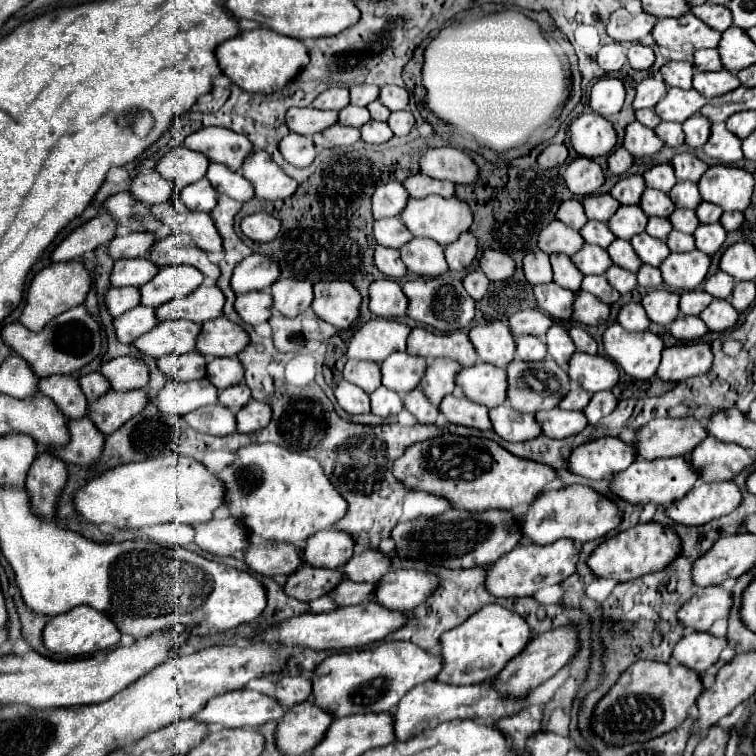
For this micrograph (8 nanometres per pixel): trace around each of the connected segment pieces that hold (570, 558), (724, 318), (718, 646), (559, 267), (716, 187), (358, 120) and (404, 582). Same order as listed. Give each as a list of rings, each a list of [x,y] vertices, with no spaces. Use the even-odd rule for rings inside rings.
[[[560,539],[558,543],[550,545],[534,545],[520,541],[510,553],[500,557],[496,563],[486,567],[486,581],[484,587],[494,597],[528,597],[534,595],[538,589],[556,585],[570,577],[576,571],[580,549],[570,539]]]
[[[714,299],[714,303],[710,303],[698,317],[706,323],[710,333],[720,333],[734,327],[734,323],[738,321],[738,311],[734,311],[728,301]]]
[[[686,631],[684,637],[672,649],[672,657],[694,673],[706,671],[716,663],[720,651],[726,647],[726,639],[716,639],[702,631]]]
[[[550,255],[550,263],[552,263],[552,281],[558,283],[560,287],[568,289],[568,291],[578,291],[580,289],[580,281],[582,281],[582,273],[574,267],[574,263],[570,263],[568,255]]]
[[[712,165],[698,181],[700,197],[724,211],[744,211],[730,207],[748,207],[754,193],[754,179],[748,171],[728,165]]]
[[[348,105],[338,113],[338,123],[340,125],[350,125],[350,127],[362,127],[364,123],[370,121],[370,113],[366,111],[366,107],[356,107],[356,105]]]
[[[392,569],[376,585],[372,601],[390,611],[412,611],[438,587],[438,577],[416,569]]]

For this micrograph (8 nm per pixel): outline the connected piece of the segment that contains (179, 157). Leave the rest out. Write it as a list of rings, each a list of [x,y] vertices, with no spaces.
[[[176,147],[158,161],[154,171],[170,179],[176,187],[186,187],[204,177],[206,163],[208,159],[204,155],[198,155],[186,147]]]

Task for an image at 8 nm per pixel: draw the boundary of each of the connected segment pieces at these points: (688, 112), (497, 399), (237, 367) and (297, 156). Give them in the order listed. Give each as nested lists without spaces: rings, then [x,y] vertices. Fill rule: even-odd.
[[[668,89],[668,93],[664,95],[662,101],[656,103],[654,111],[662,121],[676,121],[676,123],[684,123],[686,119],[680,117],[692,117],[694,113],[700,111],[700,107],[706,103],[708,99],[704,95],[698,95],[698,91],[694,89]],[[678,117],[678,119],[676,119]]]
[[[476,363],[468,369],[460,369],[456,385],[470,401],[490,409],[506,401],[506,371],[490,363]]]
[[[222,357],[222,359],[212,359],[206,365],[206,379],[218,387],[226,389],[244,379],[242,375],[242,363],[236,357]]]
[[[288,133],[278,143],[278,151],[294,167],[308,167],[316,157],[316,149],[314,149],[312,139],[298,135],[298,133]]]

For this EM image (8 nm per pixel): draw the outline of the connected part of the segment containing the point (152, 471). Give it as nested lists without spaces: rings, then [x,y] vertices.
[[[168,455],[140,463],[126,463],[108,469],[96,479],[90,479],[74,493],[74,509],[94,525],[112,523],[116,527],[146,527],[156,523],[206,523],[216,507],[226,505],[222,499],[224,487],[192,457]]]

